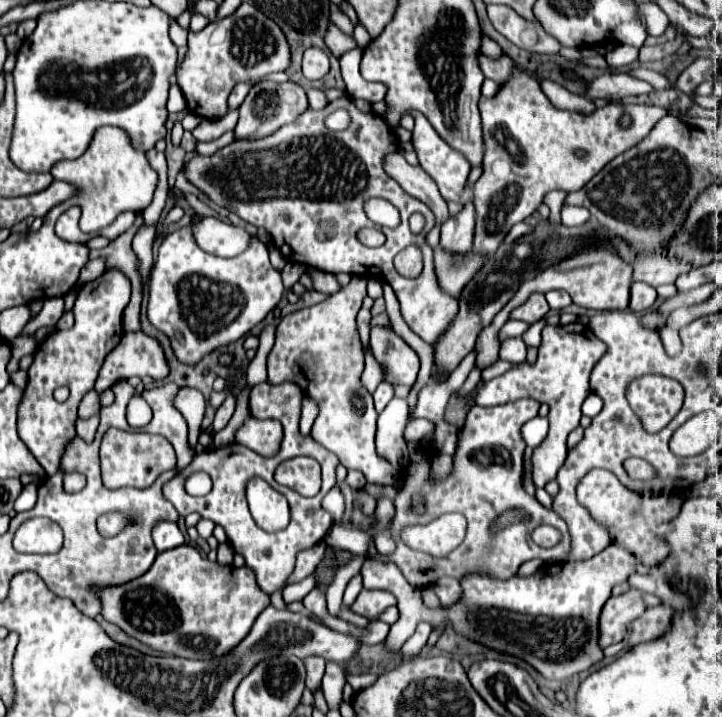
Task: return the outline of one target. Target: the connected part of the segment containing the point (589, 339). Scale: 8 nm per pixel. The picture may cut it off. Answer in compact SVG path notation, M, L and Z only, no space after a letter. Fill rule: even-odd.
M570 323L566 327L562 325L546 325L542 331L542 345L538 349L538 359L534 365L528 365L526 361L516 365L514 369L506 371L504 375L484 383L478 387L476 405L504 405L508 401L516 401L520 397L532 397L540 403L550 405L548 421L550 421L550 433L548 437L534 449L532 453L532 481L536 489L544 487L548 481L552 481L558 473L558 469L566 461L566 437L570 431L574 431L580 425L580 407L584 399L590 393L588 377L592 367L600 361L602 353L606 353L606 345L582 323Z

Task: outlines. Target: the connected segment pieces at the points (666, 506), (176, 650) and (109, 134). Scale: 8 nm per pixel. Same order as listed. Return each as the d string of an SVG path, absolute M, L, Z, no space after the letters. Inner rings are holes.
M600 469L584 476L578 487L578 501L592 513L592 517L604 521L604 525L612 529L612 543L618 543L628 551L634 551L642 559L642 565L658 565L668 557L669 546L664 538L658 537L657 529L664 523L676 519L682 507L682 497L666 495L640 501L640 497L630 493L612 473Z
M192 545L158 553L146 575L128 585L106 587L100 591L100 597L102 617L130 637L166 655L206 661L224 657L240 645L260 611L270 605L270 595L256 585L252 569L246 565L224 567L202 559Z
M100 127L82 157L58 161L50 173L54 179L80 185L80 197L72 197L72 201L66 203L82 209L80 229L84 233L98 233L124 211L144 211L152 203L158 185L158 173L148 163L146 153L136 149L130 141L130 135L120 127Z

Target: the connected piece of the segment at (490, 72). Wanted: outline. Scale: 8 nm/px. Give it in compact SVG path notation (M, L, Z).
M480 55L480 67L482 67L484 75L486 75L488 79L496 81L498 85L506 83L506 79L512 79L512 71L514 71L514 69L512 69L514 63L512 63L510 57L506 57L506 55L502 55L500 61L490 61L488 57Z

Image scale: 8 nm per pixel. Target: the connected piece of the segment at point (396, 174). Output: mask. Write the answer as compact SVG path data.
M392 153L392 157L388 157L388 161L384 163L384 169L390 177L394 177L400 183L400 187L408 195L420 199L432 209L436 225L442 225L450 219L446 201L440 197L436 183L432 181L432 177L428 177L428 173L422 167L412 167L400 153Z

